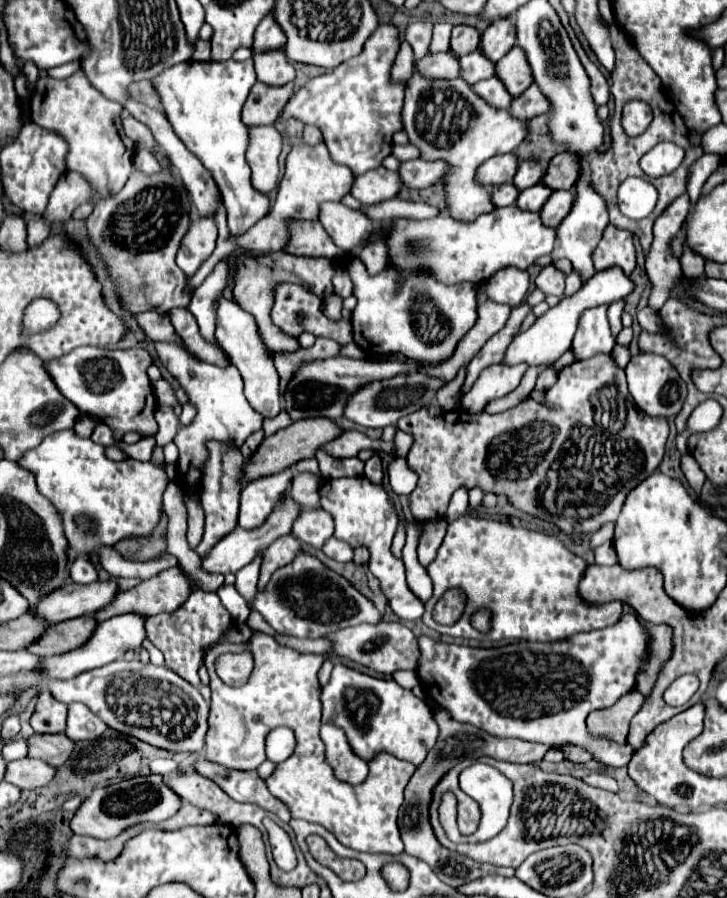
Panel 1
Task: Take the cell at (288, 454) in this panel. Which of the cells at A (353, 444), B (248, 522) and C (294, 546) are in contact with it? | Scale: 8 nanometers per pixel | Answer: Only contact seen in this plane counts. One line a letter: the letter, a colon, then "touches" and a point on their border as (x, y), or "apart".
A: touches (332, 439)
B: touches (269, 475)
C: apart

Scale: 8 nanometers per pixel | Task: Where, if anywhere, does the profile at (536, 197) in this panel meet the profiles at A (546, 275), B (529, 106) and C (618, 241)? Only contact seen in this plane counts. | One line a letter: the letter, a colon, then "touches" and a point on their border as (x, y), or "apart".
A: apart
B: apart
C: apart

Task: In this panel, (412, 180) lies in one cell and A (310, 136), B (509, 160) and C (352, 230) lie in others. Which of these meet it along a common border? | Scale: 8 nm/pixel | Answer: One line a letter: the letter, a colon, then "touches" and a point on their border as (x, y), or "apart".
A: apart
B: apart
C: apart

